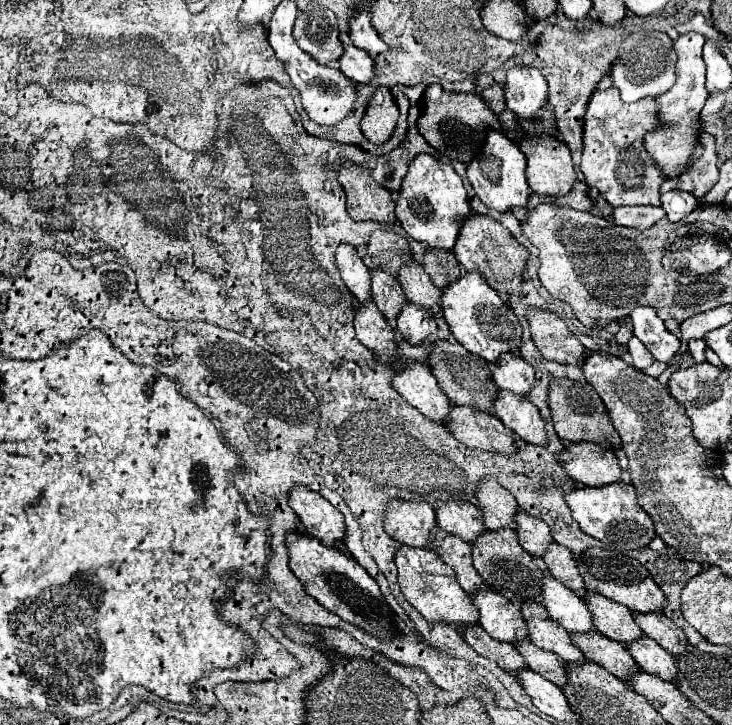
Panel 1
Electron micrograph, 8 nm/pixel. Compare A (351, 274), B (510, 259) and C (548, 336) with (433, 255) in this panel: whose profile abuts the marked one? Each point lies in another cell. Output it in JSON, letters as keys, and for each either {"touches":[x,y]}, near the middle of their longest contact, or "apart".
{"A":"apart","B":{"touches":[457,260]},"C":"apart"}

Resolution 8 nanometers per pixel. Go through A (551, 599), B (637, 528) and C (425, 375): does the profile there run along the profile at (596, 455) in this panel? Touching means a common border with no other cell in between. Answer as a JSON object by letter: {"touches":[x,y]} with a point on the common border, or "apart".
{"A":"apart","B":{"touches":[602,485]},"C":"apart"}

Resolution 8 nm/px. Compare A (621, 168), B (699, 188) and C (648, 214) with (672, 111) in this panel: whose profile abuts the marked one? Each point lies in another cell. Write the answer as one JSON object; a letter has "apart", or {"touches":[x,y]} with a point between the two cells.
{"A":{"touches":[653,132]},"B":{"touches":[678,175]},"C":"apart"}

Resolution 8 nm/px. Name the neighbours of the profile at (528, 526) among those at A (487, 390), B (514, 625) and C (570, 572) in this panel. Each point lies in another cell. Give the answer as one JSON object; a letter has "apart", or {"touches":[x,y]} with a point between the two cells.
{"A":"apart","B":"apart","C":{"touches":[547,548]}}

